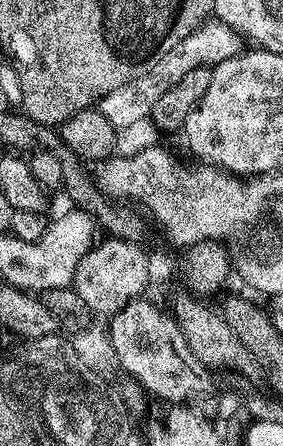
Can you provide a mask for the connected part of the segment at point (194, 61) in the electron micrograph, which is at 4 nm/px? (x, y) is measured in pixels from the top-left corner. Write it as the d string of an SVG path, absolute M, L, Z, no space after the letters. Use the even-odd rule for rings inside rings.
M208 20L192 34L185 36L185 40L181 40L181 44L173 48L173 52L165 52L165 56L161 56L161 60L157 60L157 64L149 68L149 72L121 84L121 88L113 88L109 96L97 103L97 108L103 113L105 120L109 120L109 124L113 124L120 132L126 132L138 122L146 123L153 112L153 104L157 104L157 96L165 96L165 92L169 92L169 88L173 88L173 84L177 84L177 80L185 76L185 72L193 72L193 68L202 66L214 68L221 65L225 60L244 53L243 42L245 43L244 35L234 27L218 20Z

